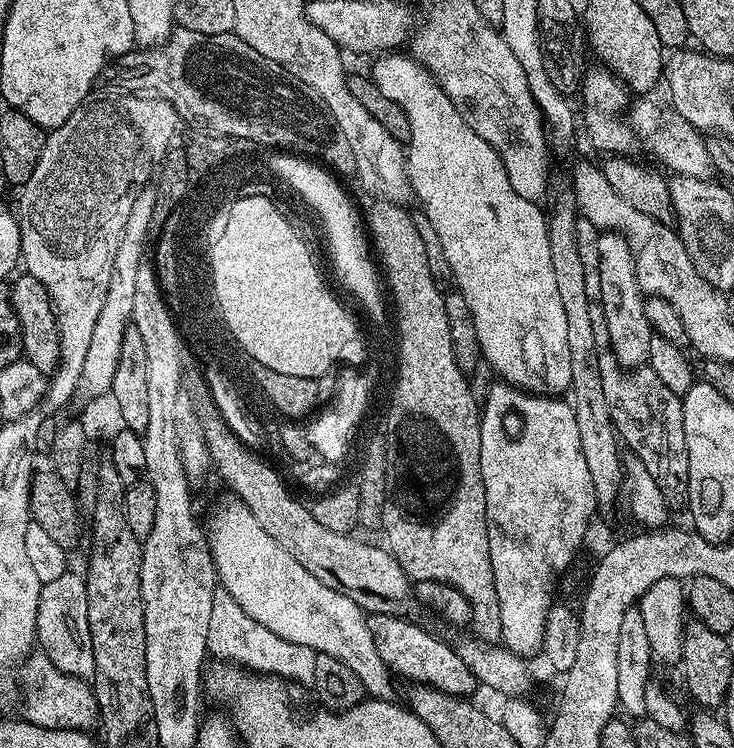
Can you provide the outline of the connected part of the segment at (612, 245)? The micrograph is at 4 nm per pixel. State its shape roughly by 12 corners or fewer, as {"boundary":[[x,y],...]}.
{"boundary":[[618,232],[596,243],[607,347],[620,367],[645,367],[646,322],[634,254]]}

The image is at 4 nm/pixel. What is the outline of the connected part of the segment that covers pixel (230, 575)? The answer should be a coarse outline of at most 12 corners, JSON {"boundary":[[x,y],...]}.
{"boundary":[[240,500],[206,520],[219,587],[392,700],[368,616]]}

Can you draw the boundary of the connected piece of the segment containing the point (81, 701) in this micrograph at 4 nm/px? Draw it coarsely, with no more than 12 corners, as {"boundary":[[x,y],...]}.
{"boundary":[[28,657],[23,719],[75,732],[97,727],[91,683]]}

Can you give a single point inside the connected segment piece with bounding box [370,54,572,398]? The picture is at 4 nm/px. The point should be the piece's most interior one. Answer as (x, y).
(496, 240)

